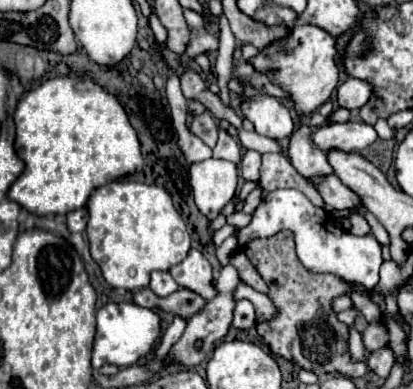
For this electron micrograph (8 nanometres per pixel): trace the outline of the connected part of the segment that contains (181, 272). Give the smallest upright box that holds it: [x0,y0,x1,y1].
[170,249,218,301]

